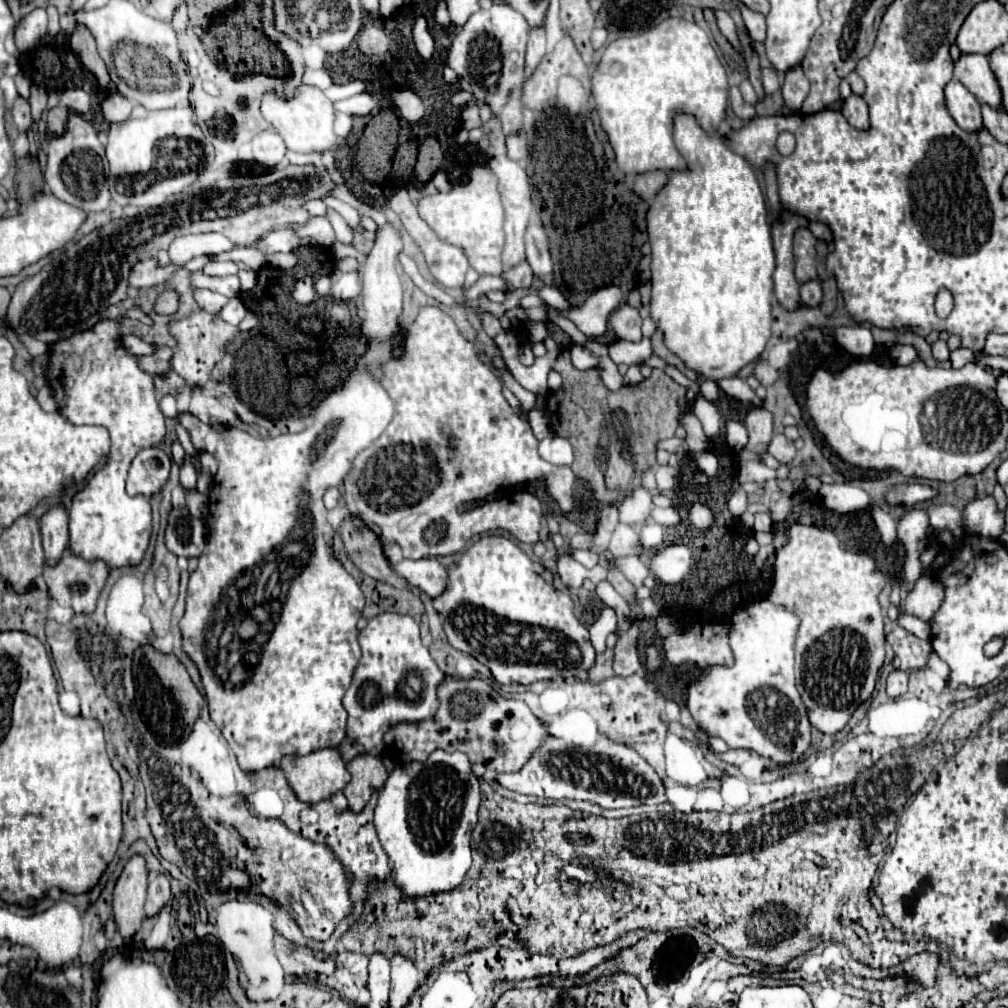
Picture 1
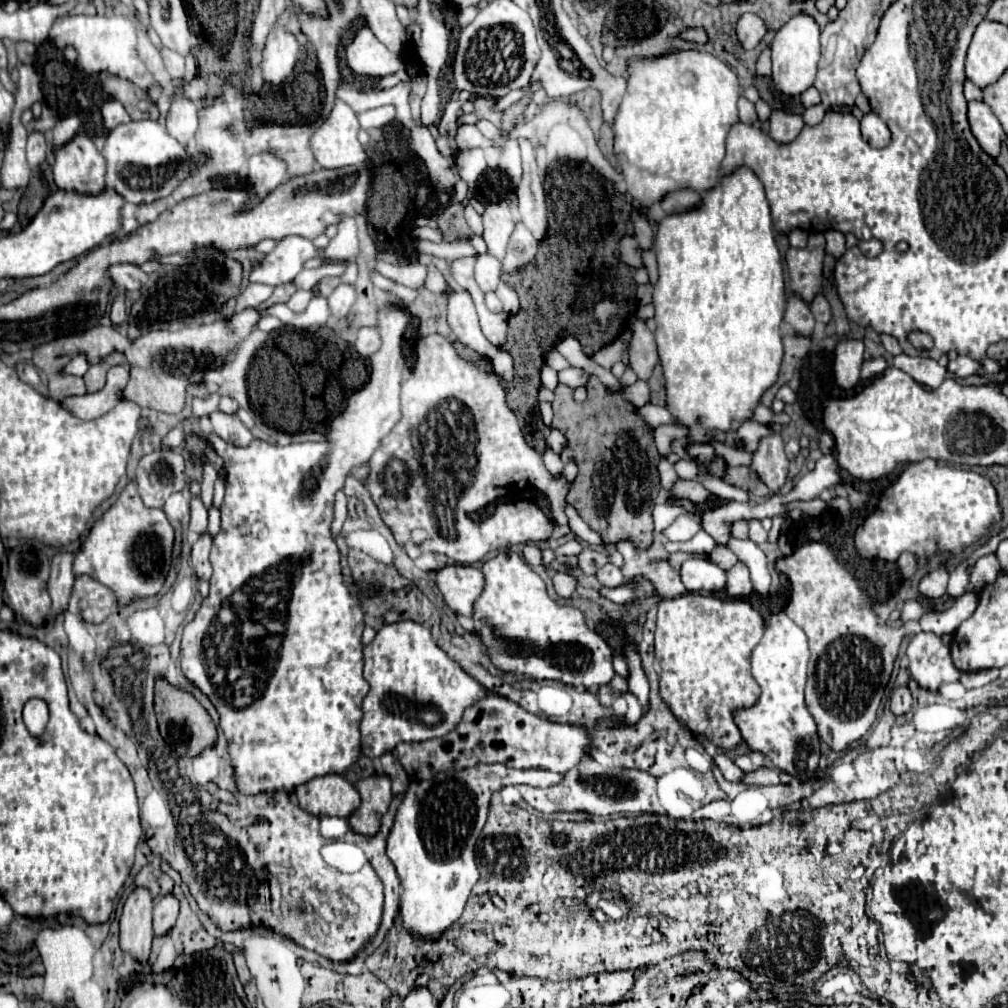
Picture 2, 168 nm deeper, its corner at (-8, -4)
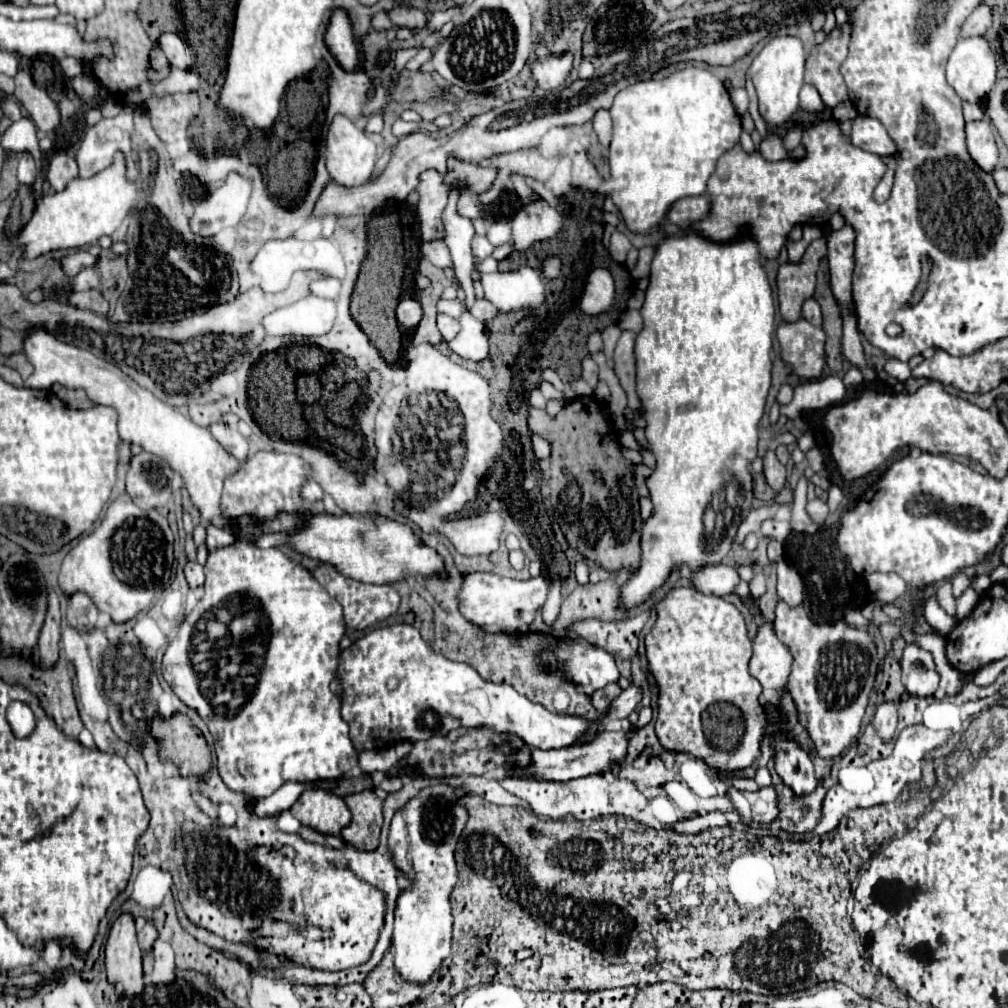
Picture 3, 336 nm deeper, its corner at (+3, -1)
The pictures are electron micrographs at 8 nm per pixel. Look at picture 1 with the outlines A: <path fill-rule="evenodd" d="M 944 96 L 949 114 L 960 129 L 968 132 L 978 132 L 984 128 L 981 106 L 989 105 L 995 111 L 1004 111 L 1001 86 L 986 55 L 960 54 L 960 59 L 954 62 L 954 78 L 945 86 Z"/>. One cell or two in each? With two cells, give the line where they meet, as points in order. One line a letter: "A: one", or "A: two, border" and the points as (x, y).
A: two, border (954, 78), (969, 91), (981, 105)

